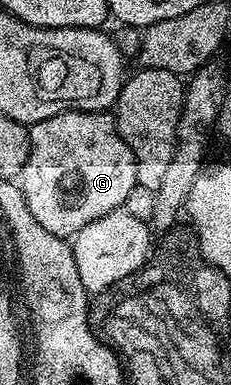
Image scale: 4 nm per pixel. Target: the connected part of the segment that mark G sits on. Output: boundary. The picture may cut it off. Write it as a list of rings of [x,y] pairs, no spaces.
[[[64,110],[29,126],[29,155],[27,164],[21,169],[19,185],[27,200],[27,208],[31,208],[35,220],[39,220],[47,232],[55,232],[55,236],[66,240],[72,239],[87,224],[91,224],[91,220],[99,220],[99,216],[107,216],[107,212],[122,209],[136,184],[137,161],[123,136],[119,136],[112,113]]]

